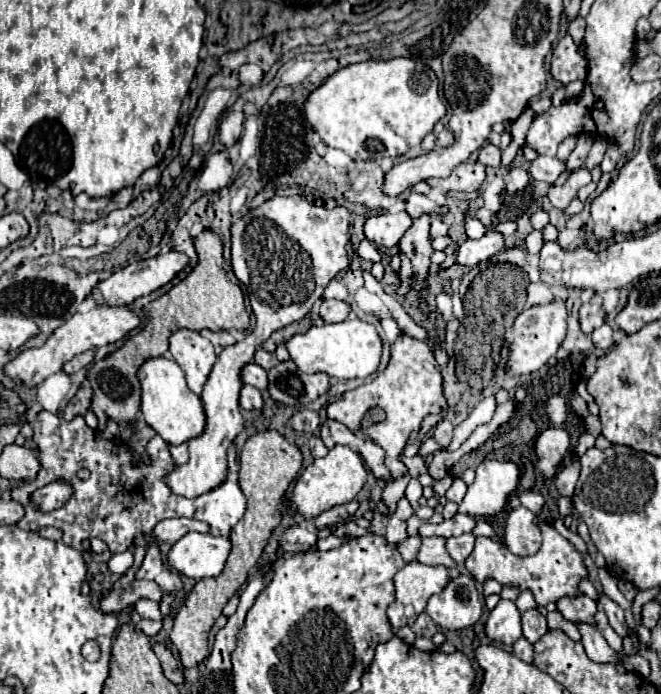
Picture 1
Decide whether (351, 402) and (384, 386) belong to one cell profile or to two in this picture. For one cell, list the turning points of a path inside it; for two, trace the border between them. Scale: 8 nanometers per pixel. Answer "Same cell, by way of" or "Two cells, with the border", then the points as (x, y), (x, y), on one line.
Same cell, by way of (366, 389)

